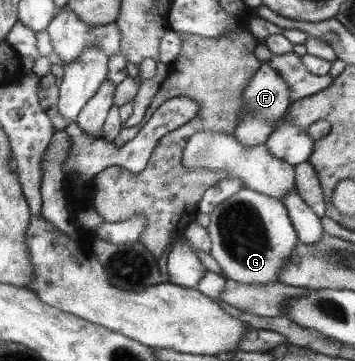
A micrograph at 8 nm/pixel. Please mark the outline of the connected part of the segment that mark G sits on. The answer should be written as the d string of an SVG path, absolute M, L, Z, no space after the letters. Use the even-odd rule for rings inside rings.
M245 187L215 206L209 217L208 254L216 261L223 277L237 284L274 283L299 242L282 201Z

